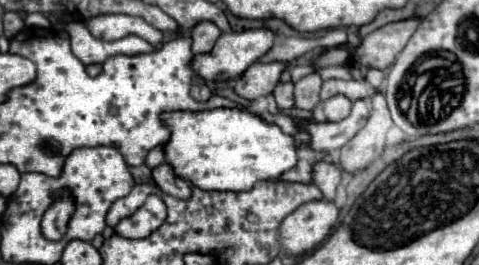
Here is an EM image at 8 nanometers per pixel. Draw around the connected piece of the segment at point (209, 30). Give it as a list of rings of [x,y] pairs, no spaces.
[[[200,21],[192,31],[192,51],[194,53],[204,53],[204,51],[210,51],[216,43],[216,39],[222,35],[222,31],[210,23],[210,21]]]

